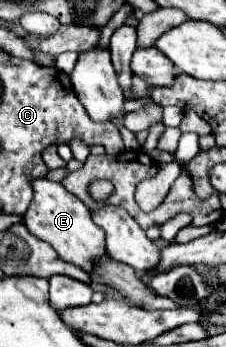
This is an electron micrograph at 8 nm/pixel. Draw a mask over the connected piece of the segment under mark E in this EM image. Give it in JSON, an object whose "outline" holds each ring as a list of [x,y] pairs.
{"outline":[[[33,178],[31,188],[33,188],[33,200],[23,216],[23,222],[29,228],[29,232],[49,242],[63,260],[77,264],[85,272],[89,272],[93,260],[105,254],[105,232],[101,232],[101,228],[95,226],[87,206],[77,196],[67,192],[61,182],[51,182],[47,178]]]}

